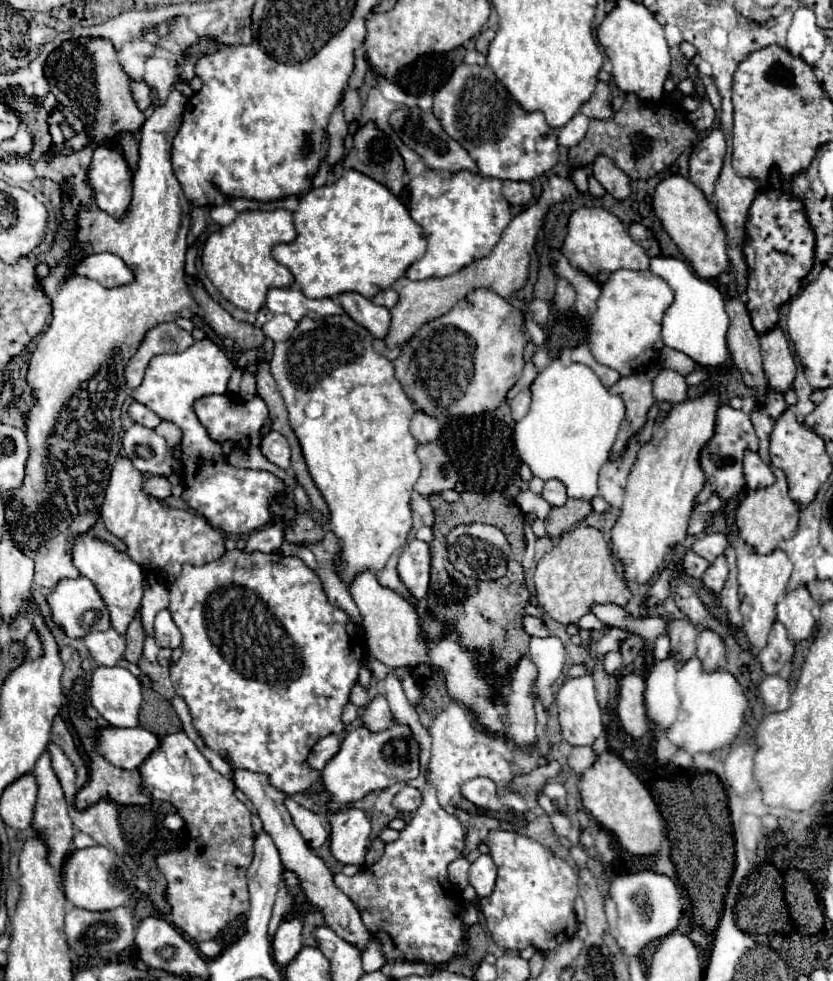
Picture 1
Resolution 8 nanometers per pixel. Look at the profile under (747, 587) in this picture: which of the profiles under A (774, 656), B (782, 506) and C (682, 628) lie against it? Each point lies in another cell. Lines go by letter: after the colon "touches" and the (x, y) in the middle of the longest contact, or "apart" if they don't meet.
A: touches (767, 638)
B: touches (761, 553)
C: apart

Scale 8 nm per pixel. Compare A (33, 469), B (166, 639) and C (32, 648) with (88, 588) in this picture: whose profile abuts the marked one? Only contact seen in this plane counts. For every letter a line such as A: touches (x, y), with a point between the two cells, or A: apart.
A: touches (64, 579)
B: apart
C: apart

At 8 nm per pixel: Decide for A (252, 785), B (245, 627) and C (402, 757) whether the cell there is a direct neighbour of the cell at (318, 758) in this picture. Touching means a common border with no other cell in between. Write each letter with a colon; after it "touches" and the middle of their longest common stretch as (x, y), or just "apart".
A: apart
B: touches (313, 746)
C: touches (333, 756)

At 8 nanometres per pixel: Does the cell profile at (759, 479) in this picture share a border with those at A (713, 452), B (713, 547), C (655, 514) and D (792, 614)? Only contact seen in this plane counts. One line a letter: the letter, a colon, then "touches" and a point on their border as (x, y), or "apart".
A: touches (742, 465)
B: apart
C: apart
D: apart

